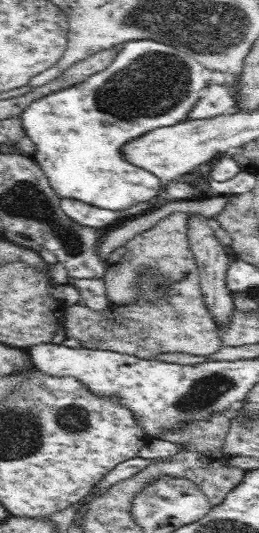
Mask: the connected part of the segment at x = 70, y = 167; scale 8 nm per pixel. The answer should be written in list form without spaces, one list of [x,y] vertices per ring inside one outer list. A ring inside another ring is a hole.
[[[153,40],[125,42],[121,45],[115,57],[112,58],[112,62],[104,70],[99,70],[99,73],[92,74],[85,82],[80,82],[78,85],[69,86],[68,89],[50,93],[41,99],[32,101],[29,107],[20,113],[19,118],[22,122],[22,127],[26,131],[28,138],[35,144],[35,151],[30,157],[35,162],[36,167],[39,167],[40,171],[43,172],[43,175],[47,176],[48,187],[51,187],[51,191],[55,192],[55,196],[61,200],[79,200],[84,204],[111,211],[125,211],[133,207],[133,205],[137,205],[137,203],[147,203],[157,198],[163,190],[163,184],[159,181],[159,178],[143,171],[141,168],[131,169],[132,165],[125,162],[123,156],[119,156],[119,147],[125,145],[127,141],[135,139],[135,137],[141,137],[143,133],[149,133],[153,129],[183,122],[183,119],[187,117],[187,113],[193,109],[193,103],[199,99],[199,93],[197,93],[199,87],[193,85],[195,77],[191,79],[189,69],[181,61],[181,57],[177,57],[179,52],[177,48]]]

